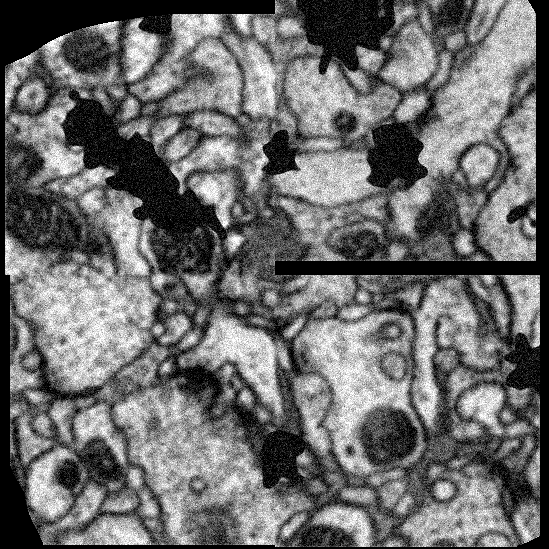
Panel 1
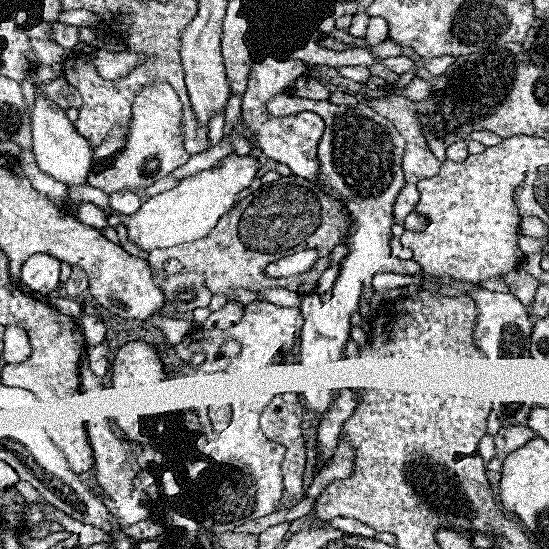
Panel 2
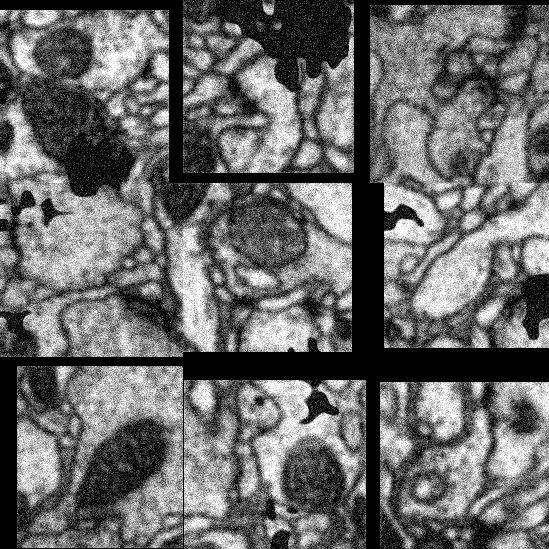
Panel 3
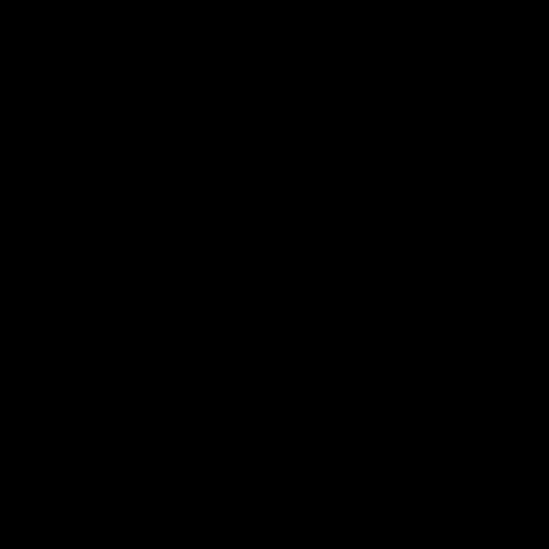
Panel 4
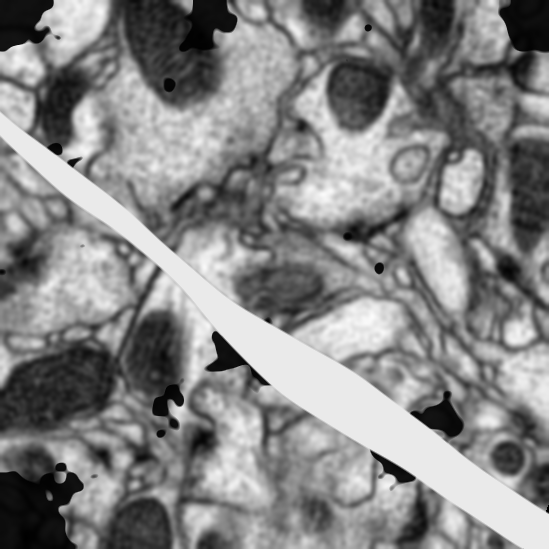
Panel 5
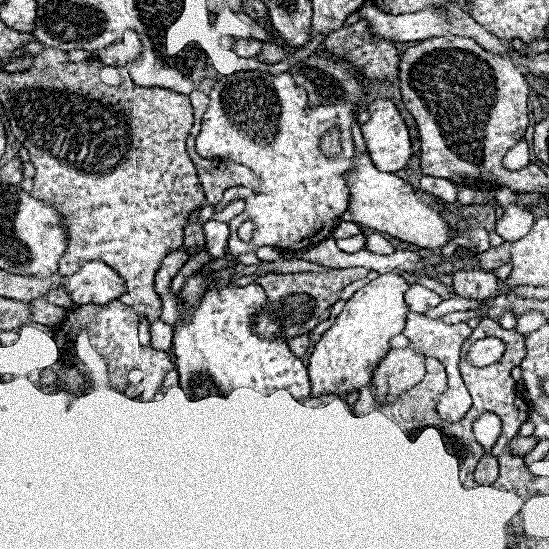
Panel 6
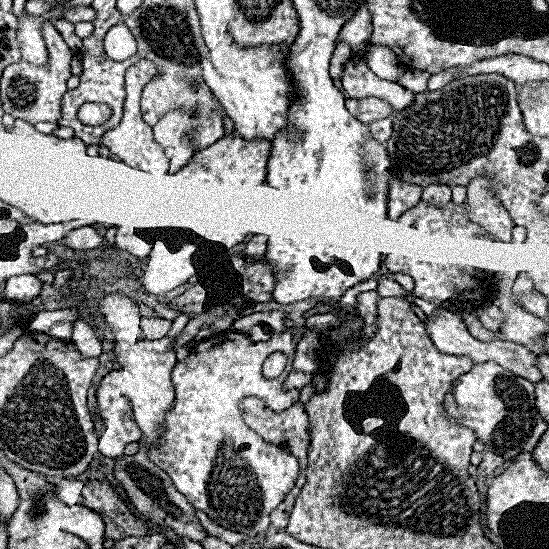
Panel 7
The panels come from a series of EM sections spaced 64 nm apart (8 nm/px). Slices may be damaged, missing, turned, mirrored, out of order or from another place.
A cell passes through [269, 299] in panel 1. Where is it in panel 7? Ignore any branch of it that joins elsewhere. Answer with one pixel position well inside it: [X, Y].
[330, 176]

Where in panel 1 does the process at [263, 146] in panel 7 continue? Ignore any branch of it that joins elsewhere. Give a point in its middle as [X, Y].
[335, 179]

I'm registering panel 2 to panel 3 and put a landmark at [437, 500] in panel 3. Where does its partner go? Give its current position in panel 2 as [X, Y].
[120, 517]

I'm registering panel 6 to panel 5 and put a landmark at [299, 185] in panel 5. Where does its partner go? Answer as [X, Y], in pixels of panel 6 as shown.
[248, 212]

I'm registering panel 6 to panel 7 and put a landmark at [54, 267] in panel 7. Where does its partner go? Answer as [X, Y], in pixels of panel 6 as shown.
[490, 254]

